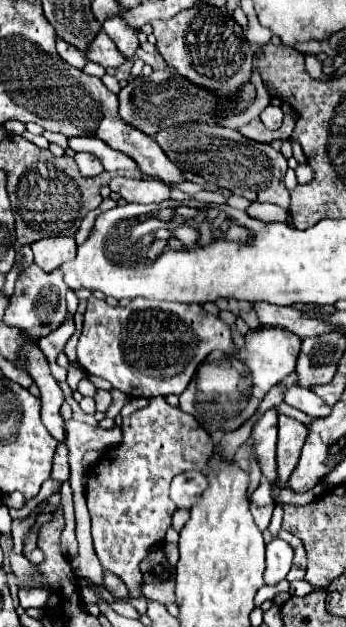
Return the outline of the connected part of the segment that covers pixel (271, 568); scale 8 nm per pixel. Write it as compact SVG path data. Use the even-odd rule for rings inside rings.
M280 537L272 539L266 545L266 573L264 573L266 585L276 585L278 581L286 579L286 573L290 571L292 565L292 557L294 557L292 547Z

